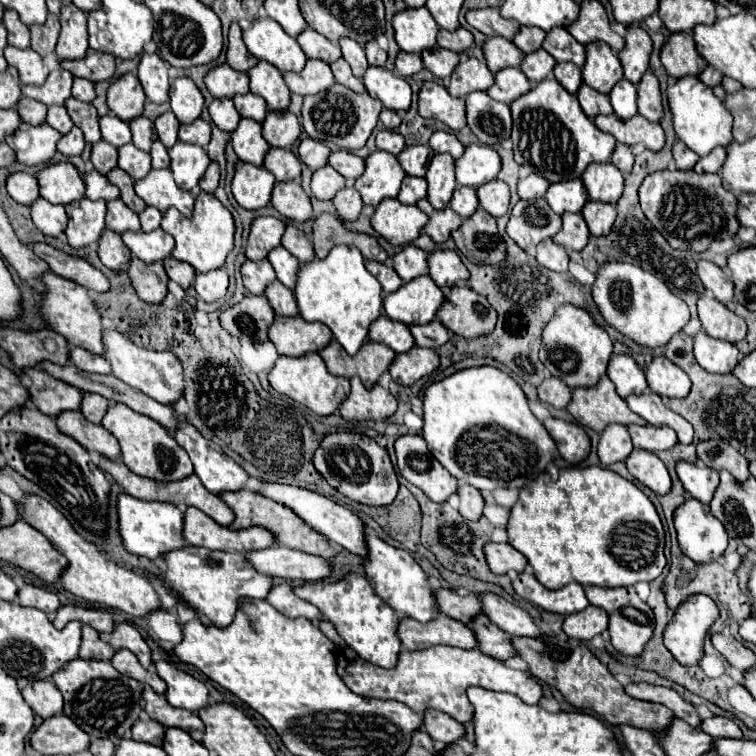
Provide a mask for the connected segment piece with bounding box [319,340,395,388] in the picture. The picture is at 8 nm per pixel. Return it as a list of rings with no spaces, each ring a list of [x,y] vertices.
[[[331,340],[319,354],[331,374],[345,378],[359,376],[365,388],[371,388],[395,358],[395,352],[381,342],[365,342],[355,356],[349,356],[337,340]]]

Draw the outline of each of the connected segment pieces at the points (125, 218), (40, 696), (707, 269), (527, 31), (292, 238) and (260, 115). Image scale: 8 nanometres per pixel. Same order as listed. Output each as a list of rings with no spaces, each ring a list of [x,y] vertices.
[[[109,200],[107,202],[107,228],[115,230],[117,234],[123,234],[127,230],[139,230],[139,216],[123,202],[123,200]]]
[[[37,680],[29,684],[29,688],[23,688],[21,692],[23,692],[25,702],[41,718],[51,718],[63,712],[63,696],[57,690],[57,686],[49,680]]]
[[[699,260],[697,262],[697,276],[703,282],[705,290],[709,294],[713,294],[719,302],[727,304],[733,300],[733,282],[731,278],[723,272],[723,268],[719,268],[713,262],[707,260]]]
[[[521,26],[517,36],[513,36],[513,44],[525,54],[541,48],[543,40],[545,40],[545,32],[541,32],[541,28],[529,28],[529,26]]]
[[[287,224],[285,234],[281,238],[281,246],[285,246],[299,262],[311,262],[315,258],[315,252],[313,252],[309,238],[293,224]]]
[[[237,94],[233,98],[235,102],[235,108],[237,112],[243,116],[243,118],[253,118],[257,122],[263,122],[265,120],[265,114],[267,114],[267,104],[261,96],[257,94]]]

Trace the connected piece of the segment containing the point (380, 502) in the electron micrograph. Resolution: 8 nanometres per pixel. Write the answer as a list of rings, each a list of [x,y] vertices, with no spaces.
[[[357,432],[325,434],[325,438],[319,442],[319,448],[313,452],[313,464],[329,486],[333,486],[343,496],[355,502],[367,506],[387,506],[397,496],[399,482],[387,450],[365,434]]]

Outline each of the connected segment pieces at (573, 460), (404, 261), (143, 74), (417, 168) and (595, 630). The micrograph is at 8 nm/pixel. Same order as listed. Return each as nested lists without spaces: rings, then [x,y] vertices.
[[[549,416],[543,424],[545,424],[547,432],[551,434],[551,438],[555,440],[559,454],[569,464],[577,464],[587,458],[587,454],[591,450],[591,442],[579,424],[573,424],[573,422],[561,420],[561,418],[553,418],[553,416]]]
[[[409,244],[405,246],[401,252],[397,252],[393,256],[393,270],[401,276],[403,282],[413,280],[421,274],[427,274],[427,254],[423,250],[419,250],[417,246]]]
[[[141,54],[141,62],[137,68],[137,78],[143,84],[145,96],[151,102],[163,104],[169,100],[169,76],[167,64],[157,54]]]
[[[407,146],[397,156],[397,160],[401,162],[403,170],[409,176],[425,176],[427,166],[429,166],[429,160],[433,158],[433,154],[435,152],[431,150],[431,146]]]
[[[587,606],[583,612],[569,614],[563,620],[563,632],[579,642],[591,640],[593,636],[607,630],[607,612],[597,606]]]

